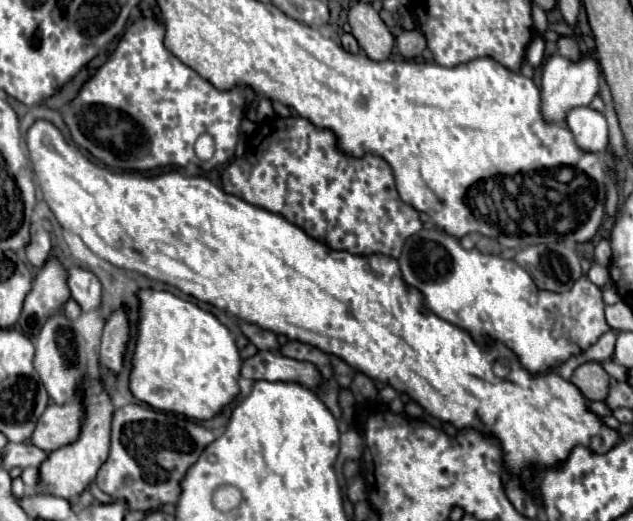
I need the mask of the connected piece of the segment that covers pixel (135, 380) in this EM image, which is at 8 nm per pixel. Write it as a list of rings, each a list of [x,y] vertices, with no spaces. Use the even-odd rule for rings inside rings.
[[[141,289],[139,299],[139,323],[137,323],[137,345],[133,353],[133,369],[129,375],[131,393],[159,411],[173,411],[187,415],[191,419],[211,419],[215,417],[233,397],[239,393],[239,371],[241,357],[229,329],[209,311],[185,301],[169,291]]]

